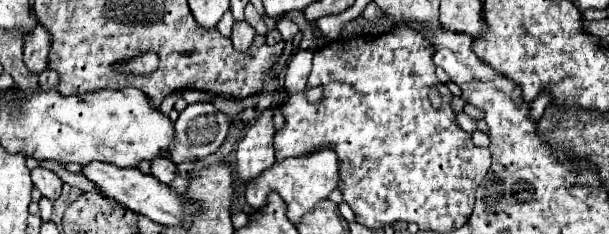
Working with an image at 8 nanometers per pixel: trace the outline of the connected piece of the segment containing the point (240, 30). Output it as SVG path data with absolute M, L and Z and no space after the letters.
M236 22L230 38L232 38L232 44L234 44L236 52L246 52L250 48L254 36L256 36L256 32L248 22Z

